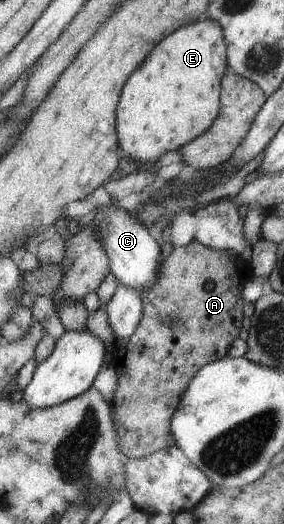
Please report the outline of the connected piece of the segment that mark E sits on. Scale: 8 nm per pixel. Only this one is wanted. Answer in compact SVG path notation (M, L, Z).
M207 19L183 25L145 57L123 86L117 106L116 132L121 155L131 157L139 168L155 167L163 154L179 150L211 127L220 110L222 77L229 70L224 33L217 21Z

